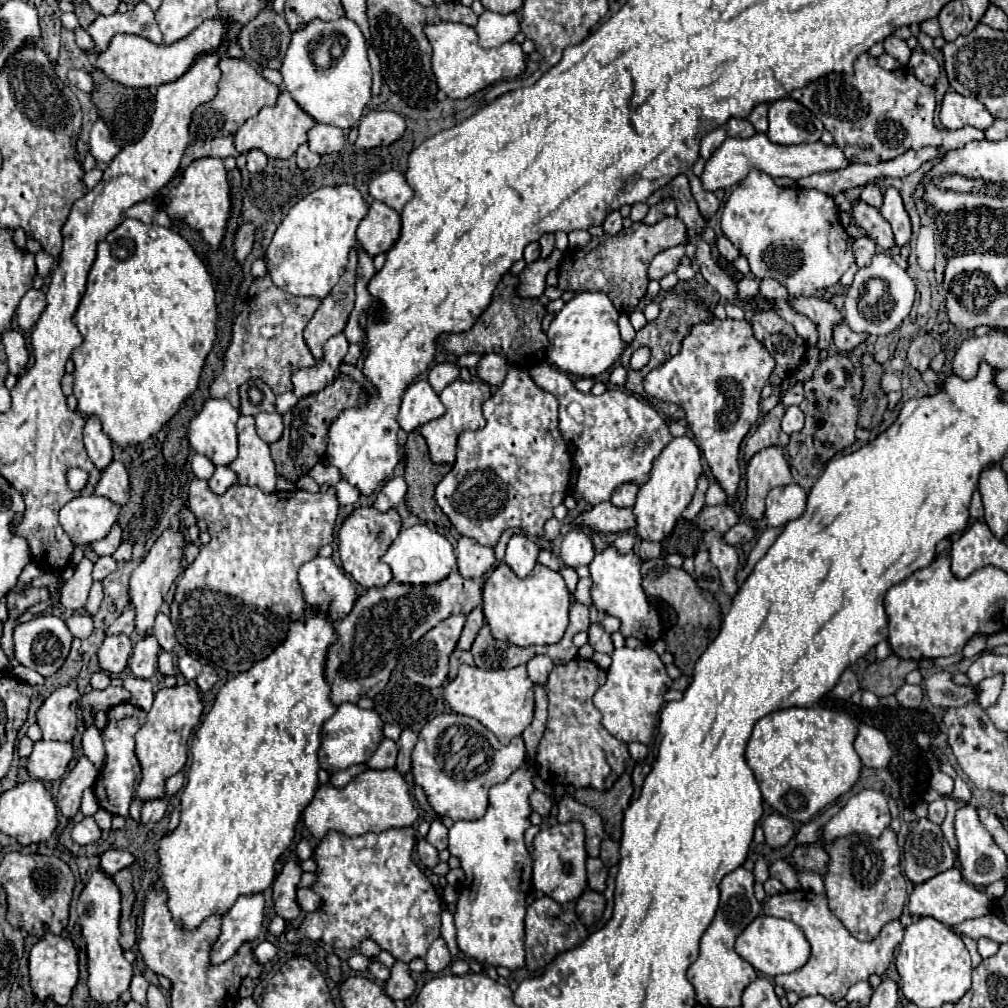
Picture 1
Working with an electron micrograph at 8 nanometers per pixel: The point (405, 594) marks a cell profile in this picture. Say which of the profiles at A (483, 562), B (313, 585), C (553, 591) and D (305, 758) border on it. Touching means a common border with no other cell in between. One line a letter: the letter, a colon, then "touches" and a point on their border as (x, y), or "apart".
A: touches (464, 576)
B: touches (348, 612)
C: touches (482, 595)
D: touches (325, 663)

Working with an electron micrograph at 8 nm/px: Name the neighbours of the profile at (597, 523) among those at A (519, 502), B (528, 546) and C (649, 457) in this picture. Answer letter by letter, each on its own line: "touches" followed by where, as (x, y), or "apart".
A: apart
B: apart
C: touches (600, 502)

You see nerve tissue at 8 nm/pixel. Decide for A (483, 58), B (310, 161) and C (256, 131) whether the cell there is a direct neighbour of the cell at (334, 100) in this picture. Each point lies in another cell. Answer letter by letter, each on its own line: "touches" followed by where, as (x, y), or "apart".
A: apart
B: apart
C: touches (298, 105)

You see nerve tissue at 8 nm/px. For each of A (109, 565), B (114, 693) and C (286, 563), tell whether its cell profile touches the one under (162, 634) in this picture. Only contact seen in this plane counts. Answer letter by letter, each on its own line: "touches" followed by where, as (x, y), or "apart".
A: apart
B: apart
C: touches (174, 628)

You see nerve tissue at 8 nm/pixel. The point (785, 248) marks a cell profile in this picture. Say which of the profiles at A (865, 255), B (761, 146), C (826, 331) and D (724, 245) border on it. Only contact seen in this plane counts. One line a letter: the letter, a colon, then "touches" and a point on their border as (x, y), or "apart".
A: touches (853, 250)
B: touches (747, 175)
C: touches (801, 297)
D: touches (731, 243)

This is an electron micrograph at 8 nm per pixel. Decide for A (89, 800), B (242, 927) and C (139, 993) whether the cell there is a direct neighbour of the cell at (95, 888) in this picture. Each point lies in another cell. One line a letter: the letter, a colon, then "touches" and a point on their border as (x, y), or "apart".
A: apart
B: apart
C: touches (131, 979)

